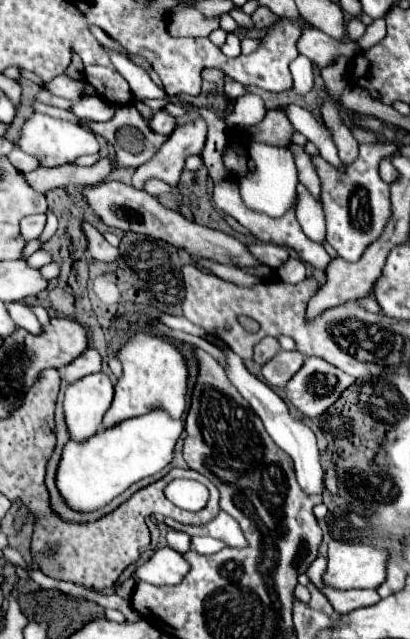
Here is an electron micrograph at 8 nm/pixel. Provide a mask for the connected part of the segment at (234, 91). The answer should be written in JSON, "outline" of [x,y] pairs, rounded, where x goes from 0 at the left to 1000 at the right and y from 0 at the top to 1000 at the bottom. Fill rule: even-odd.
{"outline":[[[551,124],[551,130],[546,130],[546,142],[551,142],[551,149],[556,149],[561,155],[580,155],[585,149],[600,146],[600,133],[576,130],[576,127],[566,127],[566,124]]]}

